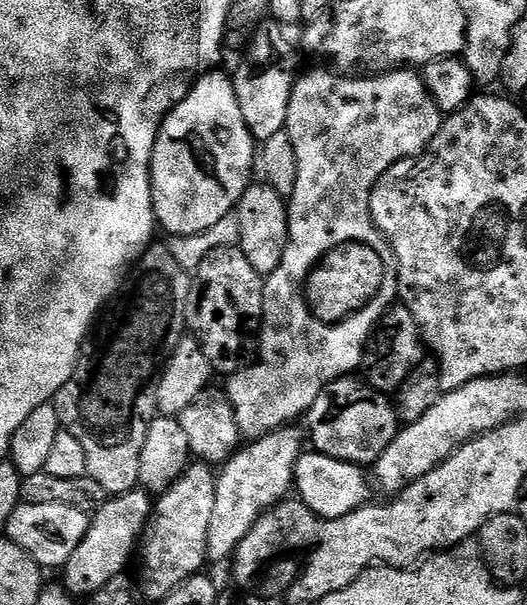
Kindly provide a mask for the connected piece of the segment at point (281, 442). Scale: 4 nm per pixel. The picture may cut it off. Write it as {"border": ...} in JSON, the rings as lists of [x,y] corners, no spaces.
{"border":[[[286,425],[242,446],[223,464],[217,475],[215,513],[211,513],[211,529],[207,529],[207,559],[210,564],[232,560],[237,546],[247,538],[261,516],[290,498],[295,487],[295,465],[303,454],[304,447],[301,446],[304,443],[307,439],[302,428],[300,431],[297,425]]]}

